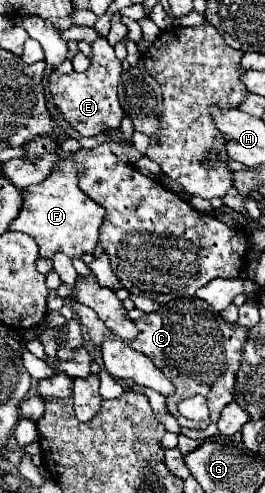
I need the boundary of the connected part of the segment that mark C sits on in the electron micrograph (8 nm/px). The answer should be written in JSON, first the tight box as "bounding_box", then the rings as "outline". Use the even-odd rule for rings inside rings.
{"bounding_box":[131,298,249,430],"outline":[[[197,298],[171,300],[169,304],[163,304],[157,312],[139,318],[135,326],[139,328],[139,334],[137,338],[133,338],[131,348],[149,356],[175,386],[175,394],[167,396],[165,400],[167,410],[179,420],[183,428],[205,430],[207,424],[217,422],[223,408],[235,400],[235,378],[241,368],[243,346],[249,340],[249,328],[223,320],[219,312],[213,312],[213,308],[205,304],[205,300]],[[195,394],[207,398],[211,414],[205,422],[181,418],[181,414],[177,412],[177,404]]]}

